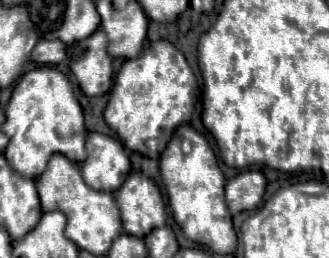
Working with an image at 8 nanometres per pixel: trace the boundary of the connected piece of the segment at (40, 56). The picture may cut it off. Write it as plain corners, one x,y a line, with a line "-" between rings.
40,40
32,50
32,60
40,64
60,64
66,60
66,46
60,40

